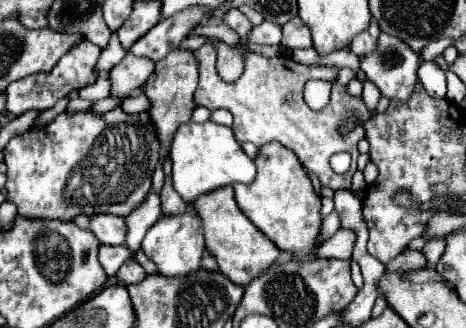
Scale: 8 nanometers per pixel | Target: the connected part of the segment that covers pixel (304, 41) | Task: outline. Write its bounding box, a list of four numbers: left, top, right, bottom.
[281,17,313,51]

